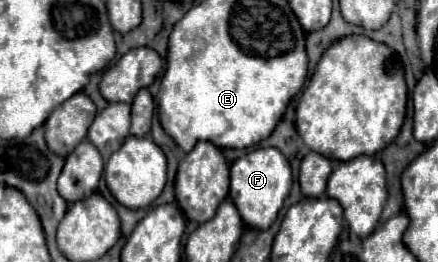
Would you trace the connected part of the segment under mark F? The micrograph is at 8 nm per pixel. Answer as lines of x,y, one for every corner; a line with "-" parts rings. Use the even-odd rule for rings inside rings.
261,148
233,162
229,196
237,206
245,224
249,224
251,228
267,230
277,218
279,210
283,208
283,202
289,196
291,184
293,184
293,174
287,158
277,148

